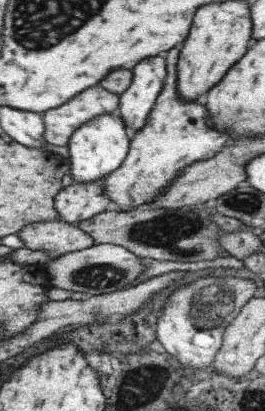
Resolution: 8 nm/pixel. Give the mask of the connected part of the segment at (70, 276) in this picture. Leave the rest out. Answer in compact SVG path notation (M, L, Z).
M96 244L81 250L61 254L59 258L43 263L51 287L97 296L129 289L145 272L143 257L116 244Z

